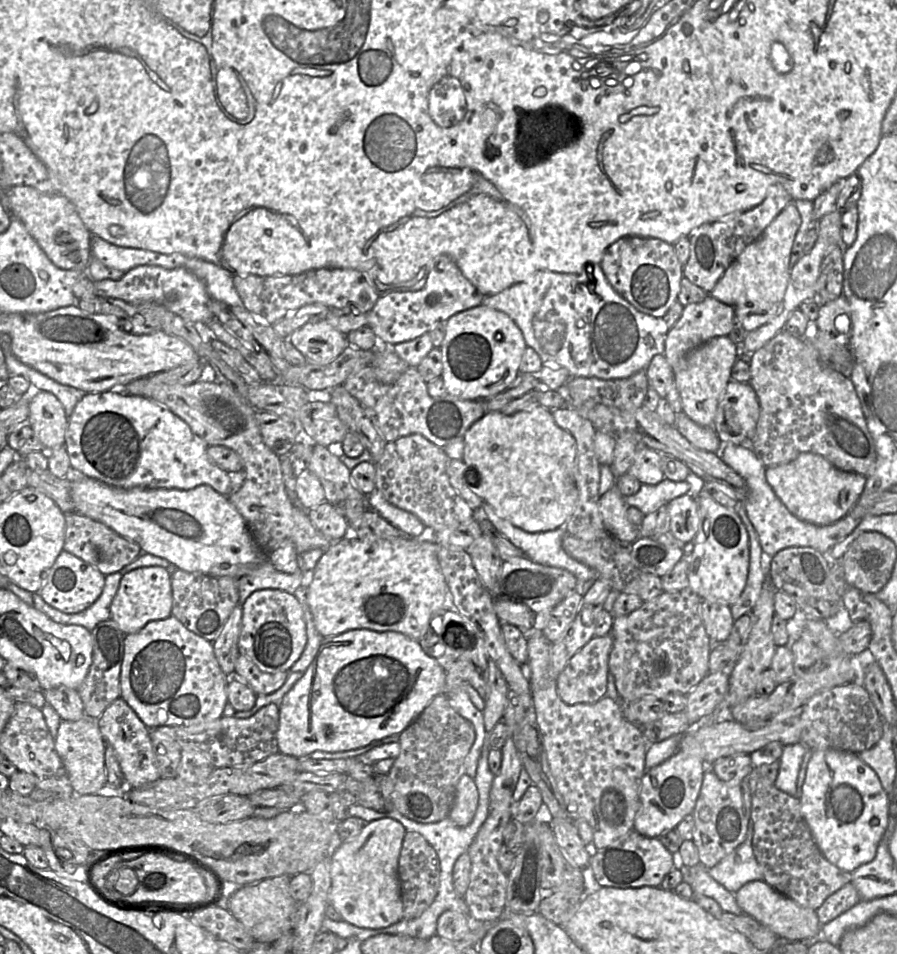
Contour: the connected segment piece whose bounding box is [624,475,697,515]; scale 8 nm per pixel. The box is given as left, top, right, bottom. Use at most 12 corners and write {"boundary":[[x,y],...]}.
{"boundary":[[694,475],[685,481],[664,478],[656,485],[641,484],[624,497],[644,515],[691,493]]}

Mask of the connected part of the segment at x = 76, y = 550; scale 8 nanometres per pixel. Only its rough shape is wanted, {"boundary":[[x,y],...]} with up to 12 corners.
{"boundary":[[77,512],[64,551],[103,575],[141,555],[137,543]]}

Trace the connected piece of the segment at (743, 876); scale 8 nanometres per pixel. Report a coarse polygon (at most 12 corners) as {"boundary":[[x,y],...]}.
{"boundary":[[753,824],[745,840],[707,869],[729,892],[763,880],[753,853]]}

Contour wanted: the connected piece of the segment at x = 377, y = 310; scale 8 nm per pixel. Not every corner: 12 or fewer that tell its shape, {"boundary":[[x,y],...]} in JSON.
{"boundary":[[453,258],[422,289],[380,295],[367,326],[381,346],[428,333],[485,295]]}

